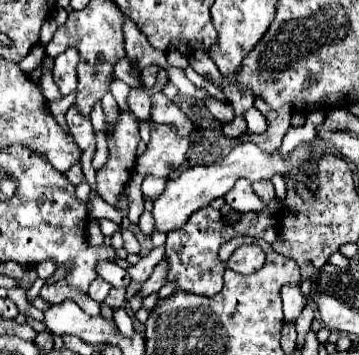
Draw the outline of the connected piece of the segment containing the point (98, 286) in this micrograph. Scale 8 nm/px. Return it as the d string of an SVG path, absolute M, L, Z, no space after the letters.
M94 279L92 281L92 287L88 287L88 295L94 299L94 301L98 301L98 303L102 303L106 297L108 297L108 291L112 289L112 285L108 283L108 281L104 281L104 279Z

